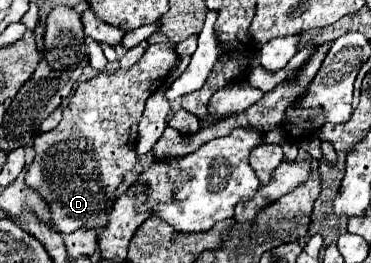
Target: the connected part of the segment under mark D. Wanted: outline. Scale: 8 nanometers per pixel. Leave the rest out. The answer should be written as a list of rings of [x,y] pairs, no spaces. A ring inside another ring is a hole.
[[[151,44],[135,66],[105,70],[93,80],[79,84],[63,110],[59,126],[35,138],[37,156],[25,180],[49,202],[53,214],[51,226],[59,228],[59,232],[71,234],[83,226],[105,226],[113,208],[113,196],[137,162],[137,124],[145,100],[163,86],[175,58],[177,52],[165,44]]]

